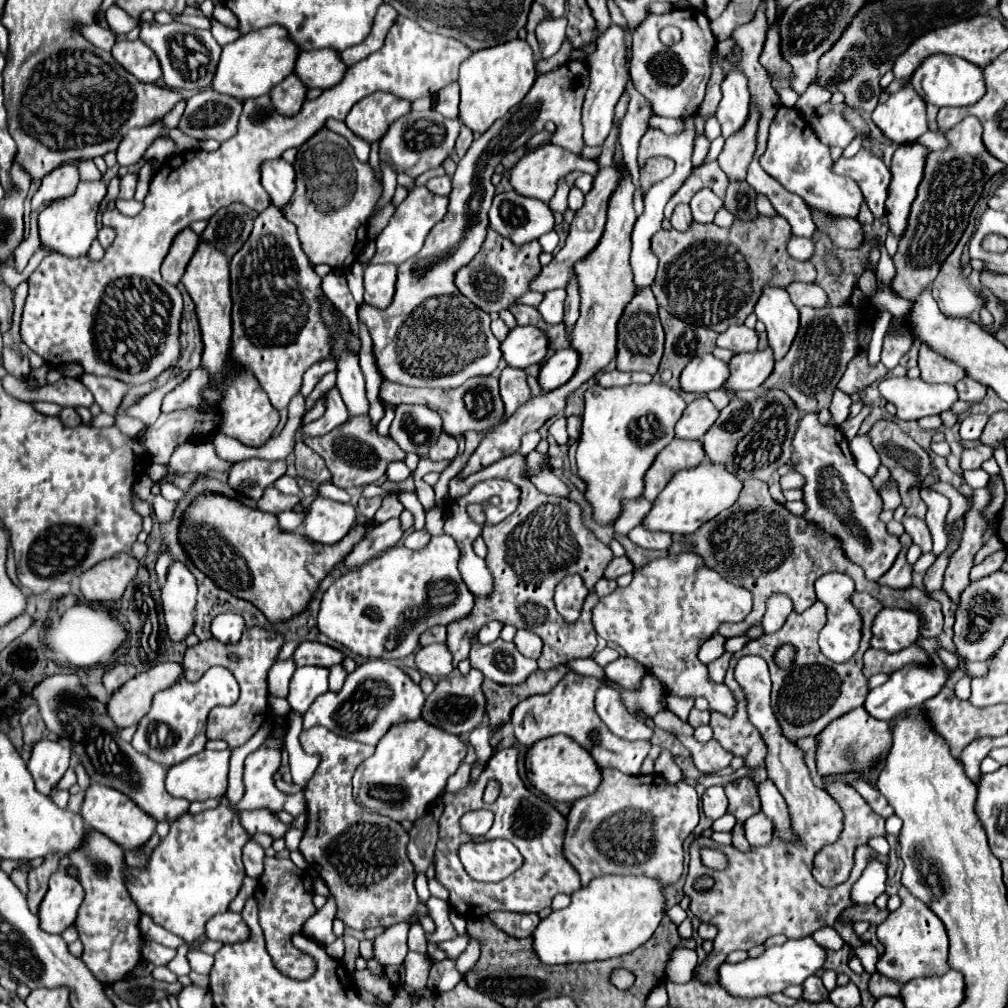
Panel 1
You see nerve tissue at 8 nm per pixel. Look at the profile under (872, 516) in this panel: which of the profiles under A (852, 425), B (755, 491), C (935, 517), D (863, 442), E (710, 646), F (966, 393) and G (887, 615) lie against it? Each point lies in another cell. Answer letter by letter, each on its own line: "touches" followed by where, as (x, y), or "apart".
A: touches (843, 434)
B: touches (840, 548)
C: apart
D: touches (855, 463)
E: apart
F: apart
G: apart

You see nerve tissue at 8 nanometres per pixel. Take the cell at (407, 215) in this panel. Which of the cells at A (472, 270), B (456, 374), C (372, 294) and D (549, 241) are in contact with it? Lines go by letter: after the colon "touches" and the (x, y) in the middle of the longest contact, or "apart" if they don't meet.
A: apart
B: touches (427, 234)
C: touches (382, 263)
D: apart

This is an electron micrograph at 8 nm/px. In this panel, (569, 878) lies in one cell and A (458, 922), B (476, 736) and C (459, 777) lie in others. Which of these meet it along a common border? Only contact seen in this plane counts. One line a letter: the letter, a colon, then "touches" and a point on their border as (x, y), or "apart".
A: touches (459, 913)
B: touches (489, 758)
C: touches (459, 791)

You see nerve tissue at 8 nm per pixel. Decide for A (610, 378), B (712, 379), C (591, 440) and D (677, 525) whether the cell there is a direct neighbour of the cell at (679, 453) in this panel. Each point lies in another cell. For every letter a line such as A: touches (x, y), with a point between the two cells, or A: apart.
A: apart
B: apart
C: touches (652, 462)
D: touches (674, 474)

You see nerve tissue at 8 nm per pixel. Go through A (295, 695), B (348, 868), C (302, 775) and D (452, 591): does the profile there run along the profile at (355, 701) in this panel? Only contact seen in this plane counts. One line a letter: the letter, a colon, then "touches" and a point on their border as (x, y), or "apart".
A: touches (314, 702)
B: touches (339, 735)
C: touches (302, 723)
D: touches (382, 659)

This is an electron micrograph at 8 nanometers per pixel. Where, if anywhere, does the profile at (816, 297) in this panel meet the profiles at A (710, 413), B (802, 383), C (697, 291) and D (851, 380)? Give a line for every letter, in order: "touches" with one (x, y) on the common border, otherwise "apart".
A: apart
B: touches (813, 307)
C: touches (798, 281)
D: apart

